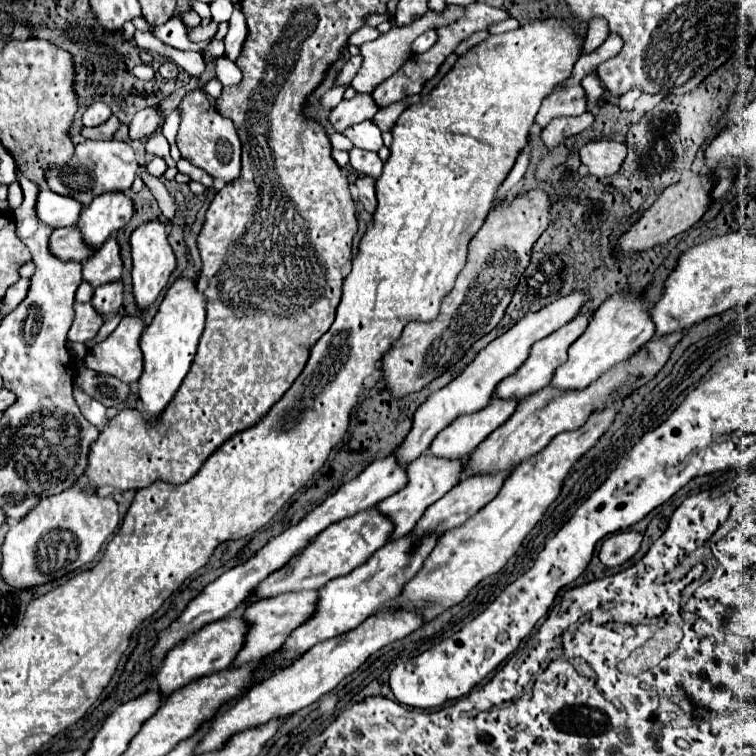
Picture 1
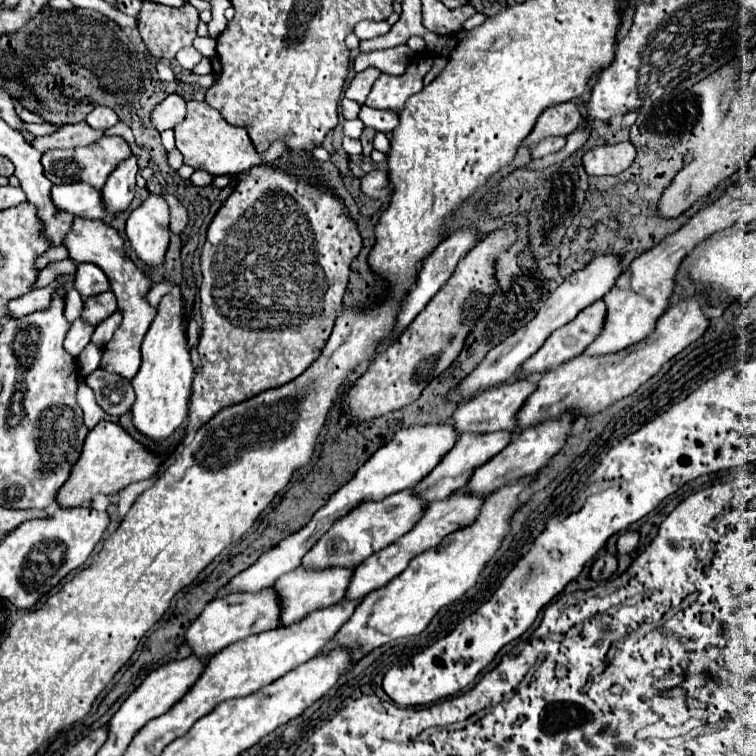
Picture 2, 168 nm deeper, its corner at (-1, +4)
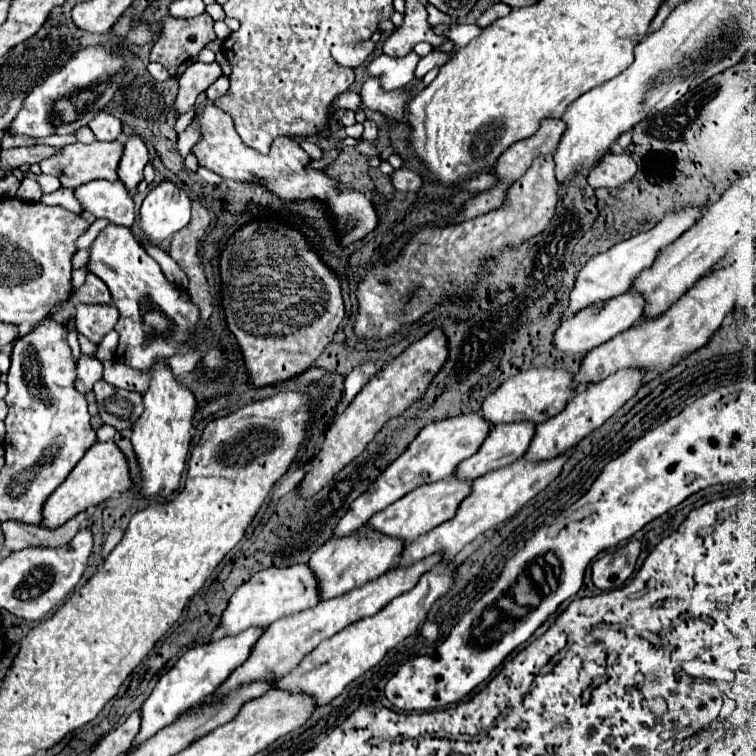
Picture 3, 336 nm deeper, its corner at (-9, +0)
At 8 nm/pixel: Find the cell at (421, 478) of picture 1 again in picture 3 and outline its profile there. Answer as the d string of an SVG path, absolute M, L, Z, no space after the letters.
M505 423L493 427L479 451L457 465L455 477L461 481L473 481L489 471L511 465L527 451L533 433L533 423Z

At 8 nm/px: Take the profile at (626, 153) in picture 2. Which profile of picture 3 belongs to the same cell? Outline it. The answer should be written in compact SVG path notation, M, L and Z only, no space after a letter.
M631 153L621 155L605 155L597 167L593 167L587 175L587 181L593 189L599 187L619 187L629 181L637 173L637 163L633 161Z

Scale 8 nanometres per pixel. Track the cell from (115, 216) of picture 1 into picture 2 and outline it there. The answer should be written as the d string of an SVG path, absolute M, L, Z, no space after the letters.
M129 155L125 163L117 165L115 171L109 175L105 187L103 187L103 201L109 211L109 217L113 217L119 211L125 211L135 195L135 175L137 175L137 155Z

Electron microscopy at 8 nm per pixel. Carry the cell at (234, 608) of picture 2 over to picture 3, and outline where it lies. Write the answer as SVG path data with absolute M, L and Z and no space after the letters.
M293 565L293 567L269 567L255 573L247 583L243 583L229 599L227 609L221 615L221 627L225 635L239 635L249 627L265 629L281 617L301 613L319 603L317 587L313 587L313 575L309 575L309 567Z

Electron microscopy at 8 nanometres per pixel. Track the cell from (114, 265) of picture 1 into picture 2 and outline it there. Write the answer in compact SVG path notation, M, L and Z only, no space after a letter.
M81 263L81 265L77 265L73 287L85 299L85 297L93 297L93 295L109 291L109 279L105 277L105 273L99 267L95 267L91 263Z

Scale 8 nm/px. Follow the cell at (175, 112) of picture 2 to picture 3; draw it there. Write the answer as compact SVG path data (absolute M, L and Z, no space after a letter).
M193 63L179 79L179 95L175 101L177 117L185 115L195 107L195 101L201 91L205 91L217 77L221 77L221 65L213 63Z

